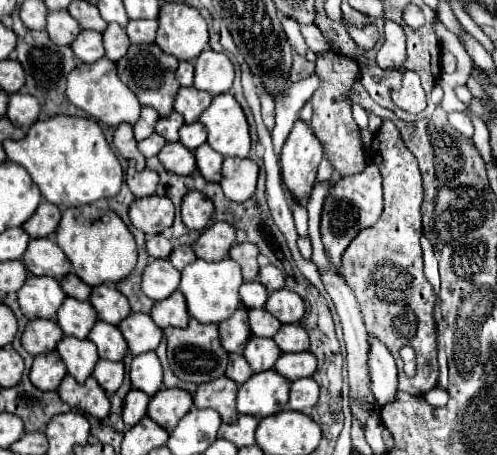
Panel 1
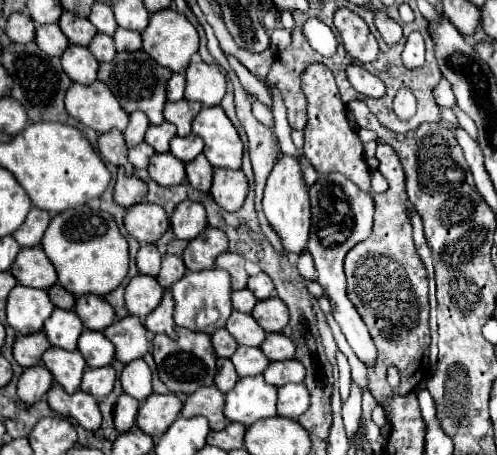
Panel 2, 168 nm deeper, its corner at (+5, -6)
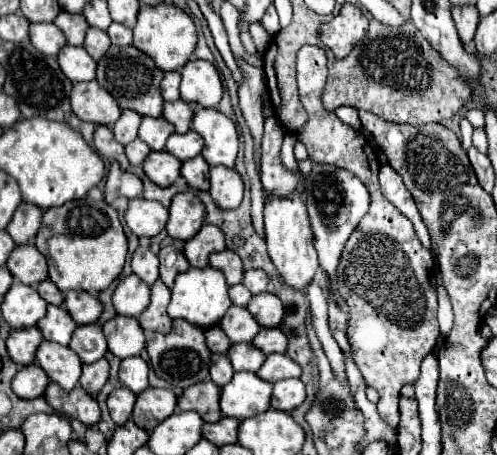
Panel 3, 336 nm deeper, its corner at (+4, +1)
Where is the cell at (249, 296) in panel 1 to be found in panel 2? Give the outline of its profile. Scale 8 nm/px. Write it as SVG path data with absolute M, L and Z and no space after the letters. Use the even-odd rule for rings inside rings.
M243 288L243 290L235 290L231 294L231 304L233 304L233 308L237 312L251 312L253 306L257 304L257 298L253 296L253 292L249 292L247 288Z

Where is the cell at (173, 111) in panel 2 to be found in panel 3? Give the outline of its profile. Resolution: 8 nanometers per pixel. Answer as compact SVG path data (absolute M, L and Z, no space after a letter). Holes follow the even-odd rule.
M182 99L168 101L168 103L164 103L162 117L168 119L176 127L176 133L186 133L190 129L192 117L194 117L194 107Z

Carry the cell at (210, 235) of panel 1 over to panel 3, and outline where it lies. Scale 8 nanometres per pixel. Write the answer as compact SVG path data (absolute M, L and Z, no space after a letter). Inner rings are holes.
M204 223L202 229L192 239L186 241L184 255L192 267L206 267L208 255L214 251L222 251L222 249L226 249L224 233L218 227Z

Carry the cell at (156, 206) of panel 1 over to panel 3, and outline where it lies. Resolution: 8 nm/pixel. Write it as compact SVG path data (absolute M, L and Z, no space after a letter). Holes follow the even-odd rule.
M138 197L130 201L124 219L134 235L154 237L166 227L168 209L158 201L148 201L144 197Z

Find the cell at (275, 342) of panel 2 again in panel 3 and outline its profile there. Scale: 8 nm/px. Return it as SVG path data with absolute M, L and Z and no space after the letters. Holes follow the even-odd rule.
M260 329L260 333L252 341L258 349L262 349L266 355L270 353L286 353L288 349L288 337L282 333L282 329Z

